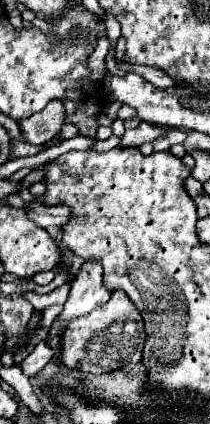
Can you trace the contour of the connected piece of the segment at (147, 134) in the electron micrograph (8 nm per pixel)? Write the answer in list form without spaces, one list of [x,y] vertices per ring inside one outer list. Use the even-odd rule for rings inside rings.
[[[141,122],[137,128],[125,132],[125,136],[119,142],[119,148],[139,148],[145,142],[153,142],[159,134],[163,136],[165,132],[167,132],[167,128],[159,128],[155,124]]]

